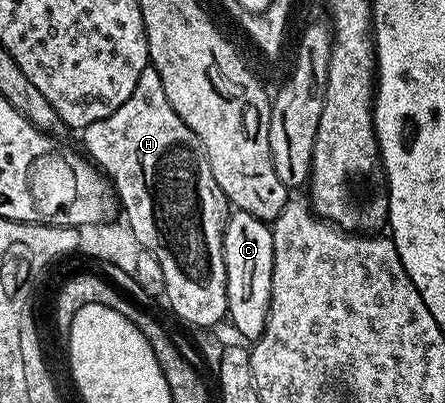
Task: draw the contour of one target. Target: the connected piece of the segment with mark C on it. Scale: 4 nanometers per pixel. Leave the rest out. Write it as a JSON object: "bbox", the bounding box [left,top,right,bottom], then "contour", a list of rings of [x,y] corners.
{"bbox":[224,210,272,340],"contour":[[[234,210],[227,217],[224,232],[224,264],[226,265],[226,313],[228,322],[238,329],[242,338],[256,340],[266,327],[272,296],[272,229],[243,210]]]}

